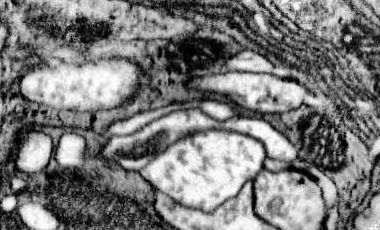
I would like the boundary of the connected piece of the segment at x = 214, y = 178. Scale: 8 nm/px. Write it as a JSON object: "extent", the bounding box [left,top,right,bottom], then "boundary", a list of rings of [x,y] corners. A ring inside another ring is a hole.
{"extent":[141,131,265,211],"boundary":[[[207,131],[205,135],[193,135],[169,147],[169,151],[157,155],[153,163],[145,165],[141,175],[153,185],[153,189],[169,195],[177,203],[201,211],[213,211],[223,201],[237,195],[245,181],[257,177],[263,169],[263,159],[265,149],[255,139],[229,131]]]}

